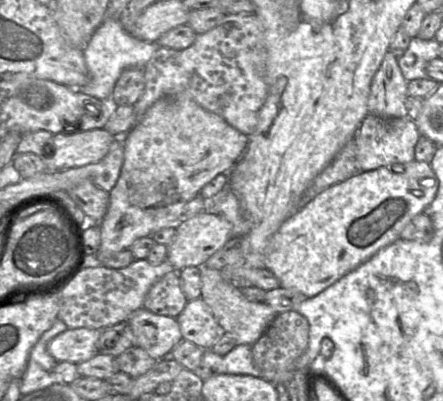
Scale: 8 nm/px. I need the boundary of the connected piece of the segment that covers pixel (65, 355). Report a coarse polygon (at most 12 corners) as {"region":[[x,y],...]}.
{"region":[[67,329],[47,346],[57,362],[98,354],[100,329]]}

